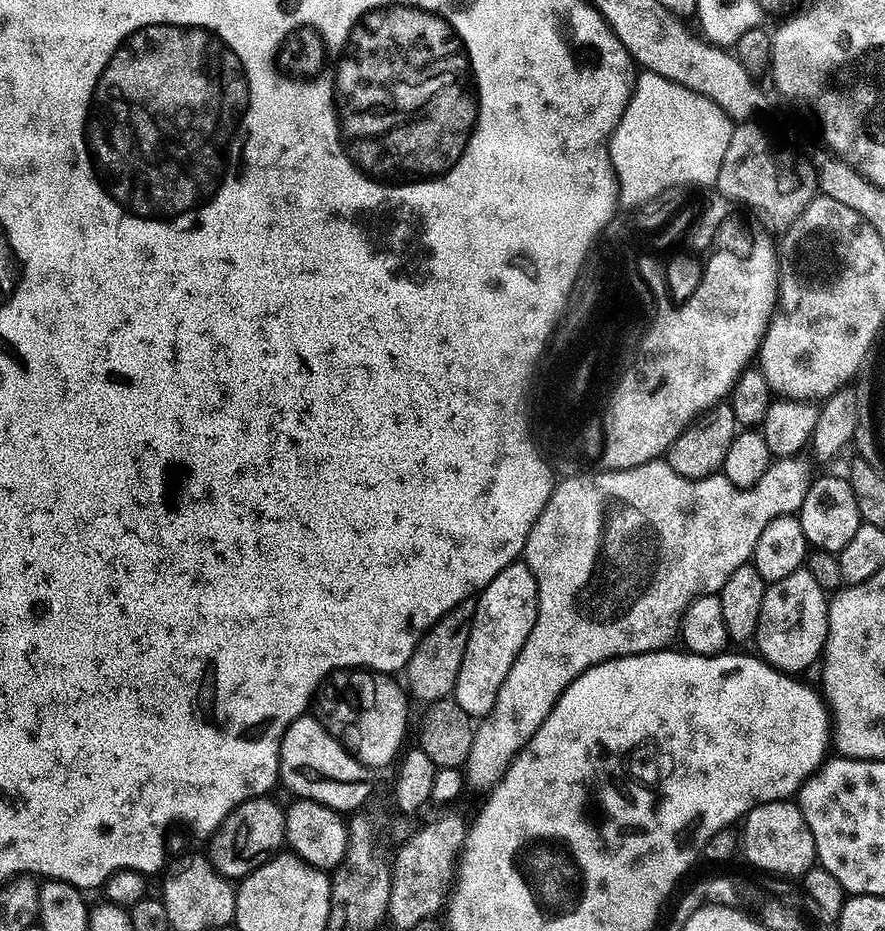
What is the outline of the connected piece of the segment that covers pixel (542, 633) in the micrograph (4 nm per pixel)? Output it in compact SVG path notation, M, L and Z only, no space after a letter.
M781 456L773 459L766 474L762 474L762 478L753 488L734 486L723 474L697 480L682 478L682 474L675 472L668 465L667 459L664 458L651 460L642 466L634 466L617 472L585 470L580 475L566 478L561 484L557 484L553 488L542 514L538 514L538 518L526 538L526 546L522 553L523 563L528 565L530 574L534 574L534 582L538 582L538 618L534 622L534 630L530 630L530 638L526 638L526 646L522 646L518 658L514 660L514 666L510 668L510 674L506 674L506 682L502 682L502 690L498 690L498 698L494 698L494 706L488 711L487 716L475 725L470 754L462 769L467 787L488 790L504 776L505 770L512 765L512 759L523 750L528 739L538 730L538 726L542 726L546 714L550 714L554 702L558 702L558 698L566 690L566 686L570 686L570 682L574 682L574 678L578 678L586 670L607 660L612 660L616 656L633 656L643 652L658 652L667 649L671 645L668 643L677 639L680 631L680 619L690 606L690 602L694 602L699 596L717 595L726 582L726 578L730 578L730 574L734 574L734 570L738 570L738 566L751 561L754 546L758 546L758 537L762 534L762 530L766 530L766 522L779 516L791 516L799 513L810 483L808 464L800 459L804 458Z

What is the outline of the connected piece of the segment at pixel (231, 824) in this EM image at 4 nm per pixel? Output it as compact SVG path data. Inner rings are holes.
M258 796L238 805L218 826L218 830L207 841L207 855L223 876L236 882L249 876L258 866L271 860L285 847L286 816L285 809L279 808L268 796Z

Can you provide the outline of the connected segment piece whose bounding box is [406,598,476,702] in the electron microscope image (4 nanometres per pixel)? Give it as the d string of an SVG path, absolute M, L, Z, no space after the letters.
M475 599L458 602L458 606L438 618L438 622L434 622L434 626L430 626L428 633L418 642L406 669L406 688L413 697L416 695L420 700L435 702L449 699L455 693L458 669L462 666L462 654L466 654L466 642L470 642L470 626L475 609Z

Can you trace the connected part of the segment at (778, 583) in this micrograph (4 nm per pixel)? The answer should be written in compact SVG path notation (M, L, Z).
M807 567L799 568L786 578L773 580L765 587L762 614L754 637L755 651L772 667L789 674L804 674L812 663L824 654L828 637L828 602L830 596L810 574Z

